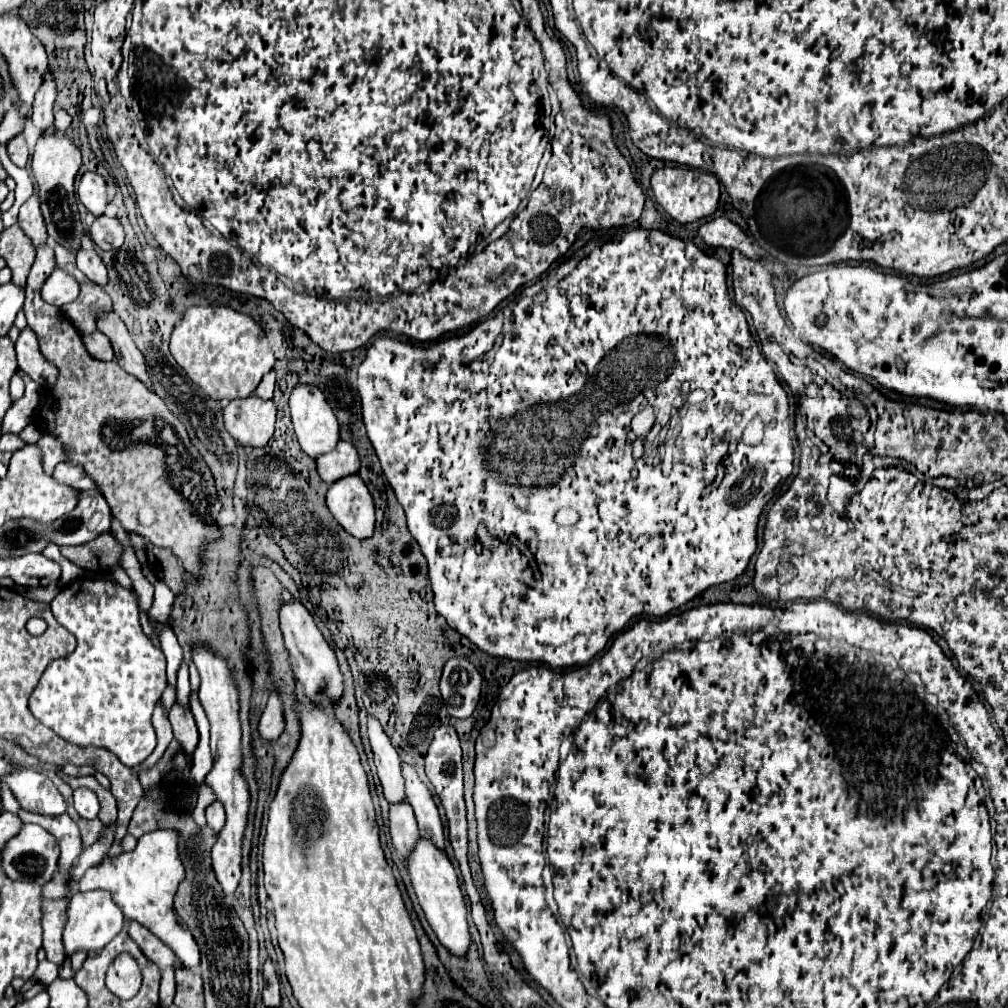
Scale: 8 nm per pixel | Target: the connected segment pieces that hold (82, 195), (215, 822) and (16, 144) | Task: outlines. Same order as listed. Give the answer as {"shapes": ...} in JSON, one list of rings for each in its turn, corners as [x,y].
{"shapes":[[[[86,172],[78,184],[78,198],[88,212],[92,212],[94,216],[102,216],[108,204],[104,178],[96,172]]],[[[216,800],[214,804],[210,804],[210,806],[206,808],[206,818],[208,818],[208,826],[210,826],[210,828],[214,828],[216,832],[220,832],[220,830],[222,830],[222,826],[224,826],[224,822],[226,822],[224,806]]],[[[22,134],[16,136],[14,140],[10,140],[10,144],[8,144],[8,156],[10,156],[10,160],[16,166],[26,168],[28,158],[30,158],[30,150],[28,150],[28,144],[26,144],[26,140],[24,140]]]]}

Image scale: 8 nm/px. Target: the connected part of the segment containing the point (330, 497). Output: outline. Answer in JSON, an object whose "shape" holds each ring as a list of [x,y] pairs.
{"shape":[[[358,474],[334,482],[326,494],[326,504],[348,534],[358,540],[372,538],[376,526],[374,500]]]}

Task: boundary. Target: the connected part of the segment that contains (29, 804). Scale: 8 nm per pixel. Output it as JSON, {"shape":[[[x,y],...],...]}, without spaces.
{"shape":[[[30,768],[12,770],[2,780],[10,786],[12,794],[16,796],[24,810],[46,816],[60,816],[66,810],[66,802],[52,784],[52,780],[36,770]]]}

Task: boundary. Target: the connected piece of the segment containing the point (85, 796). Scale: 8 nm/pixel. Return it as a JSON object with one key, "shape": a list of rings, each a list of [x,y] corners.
{"shape":[[[76,788],[74,790],[74,808],[82,818],[92,820],[100,812],[100,802],[98,802],[98,798],[96,798],[96,794],[92,790]]]}

